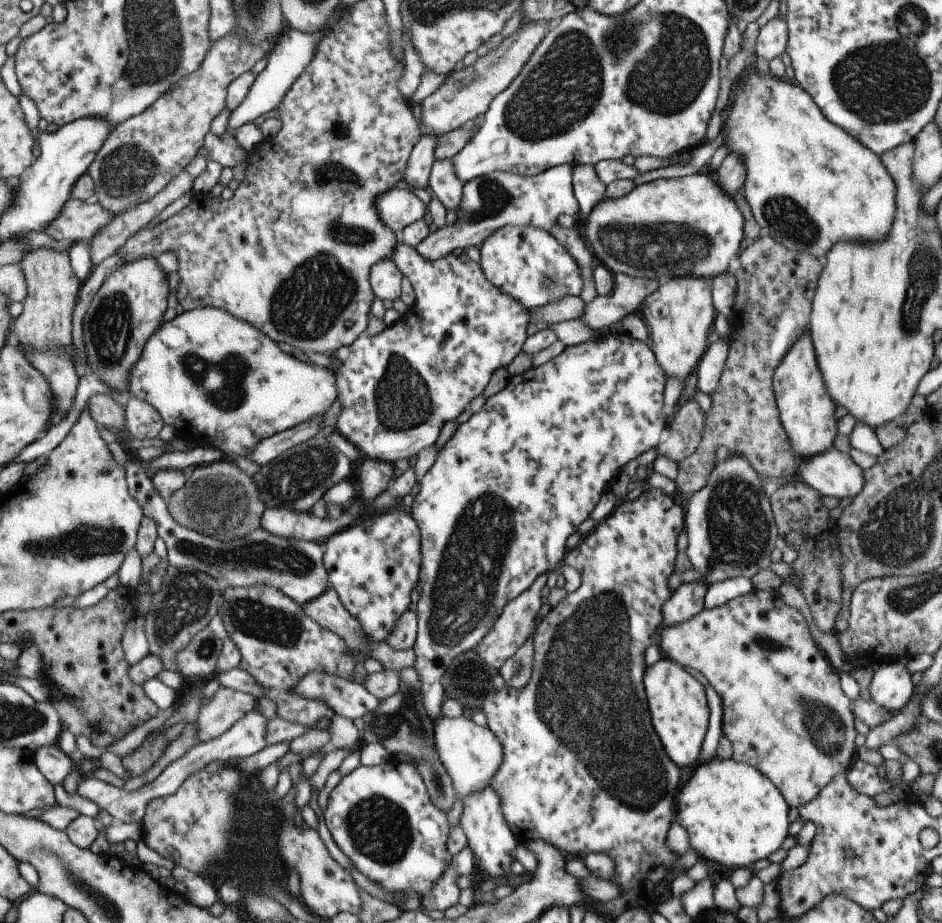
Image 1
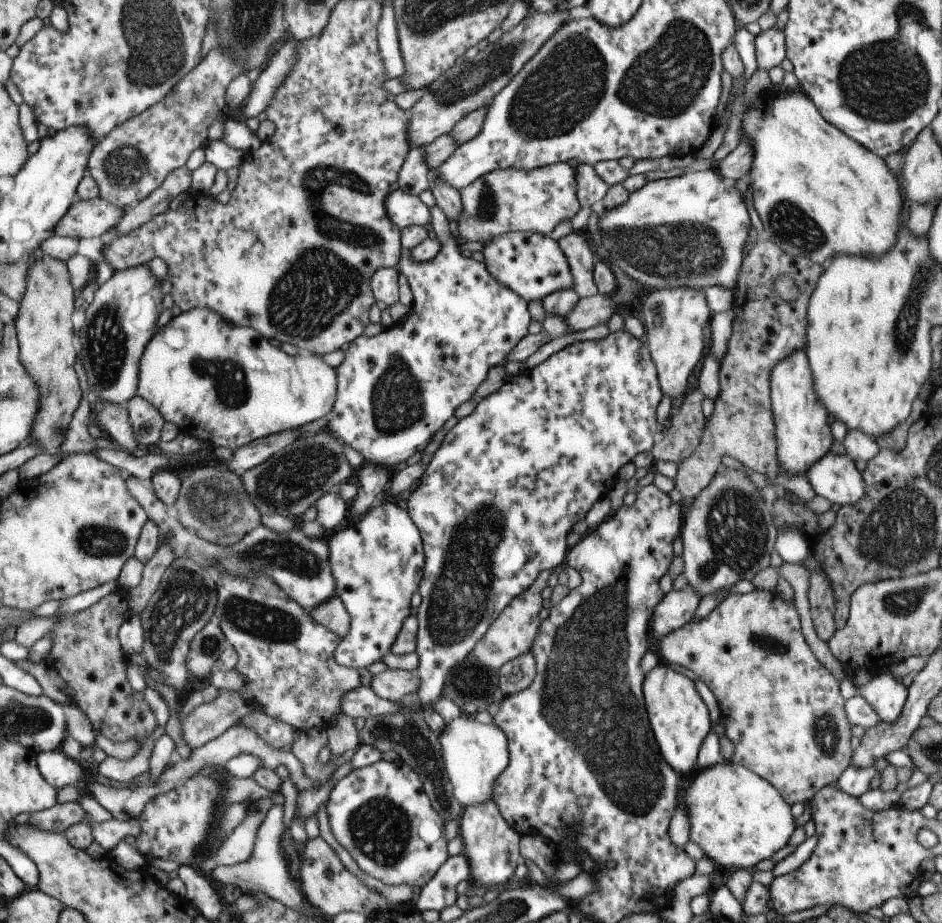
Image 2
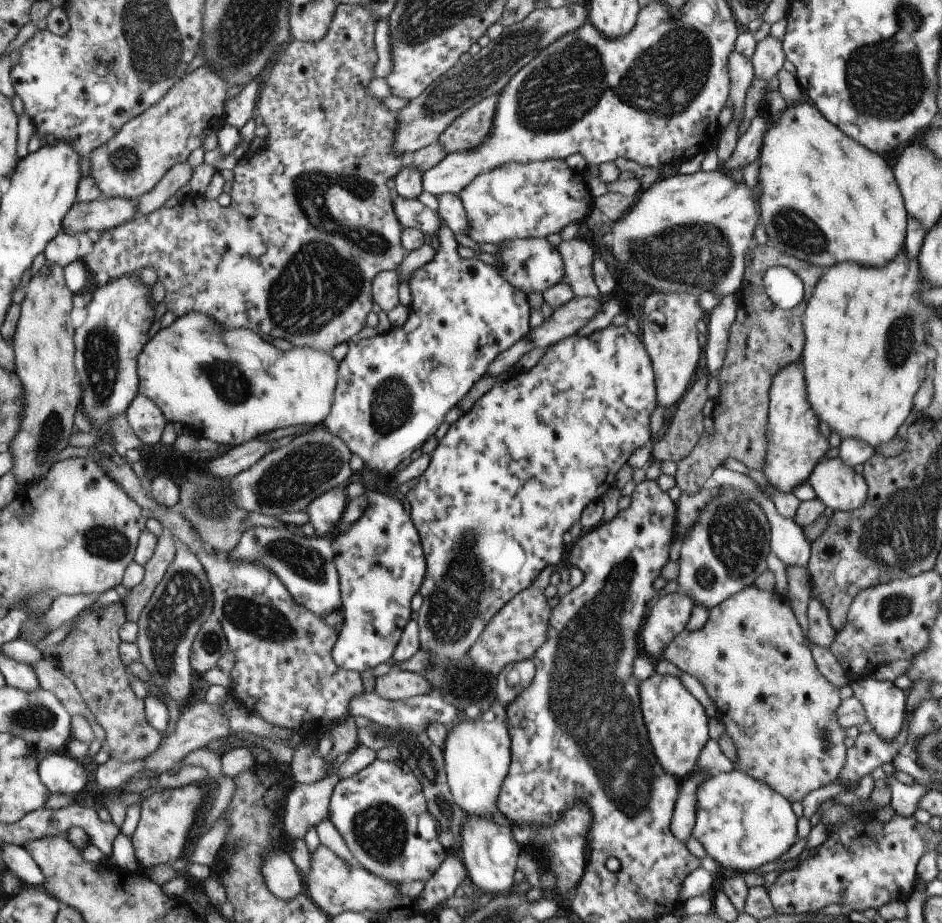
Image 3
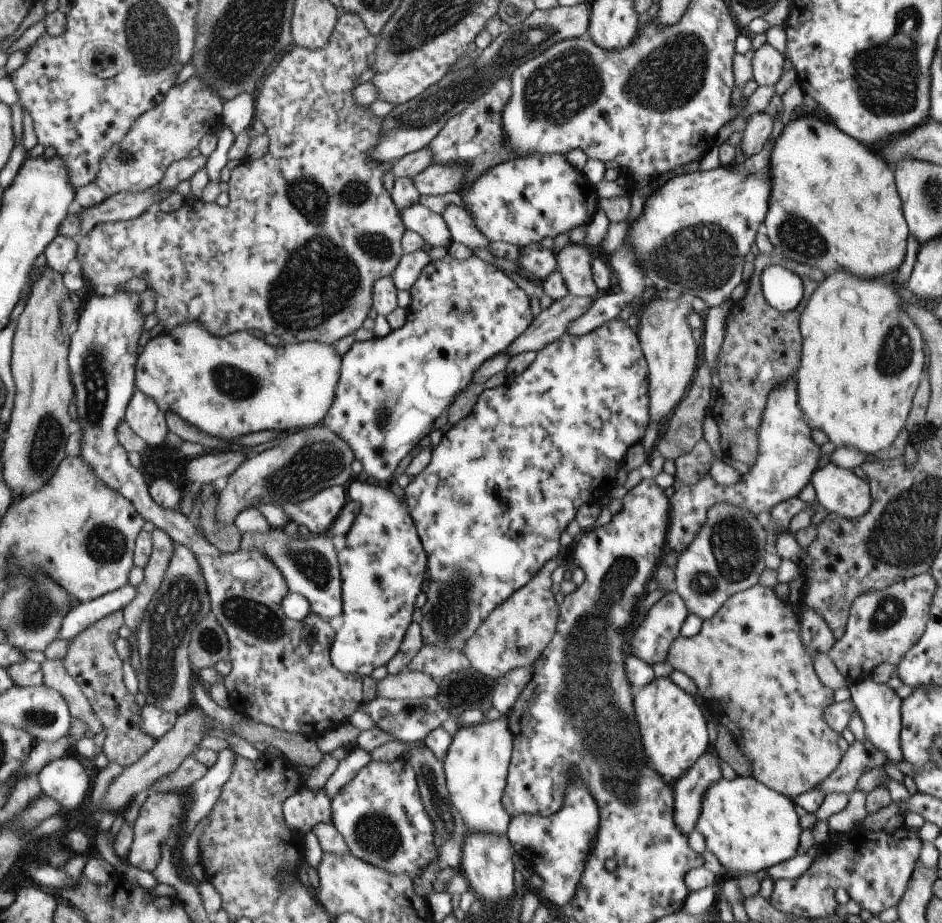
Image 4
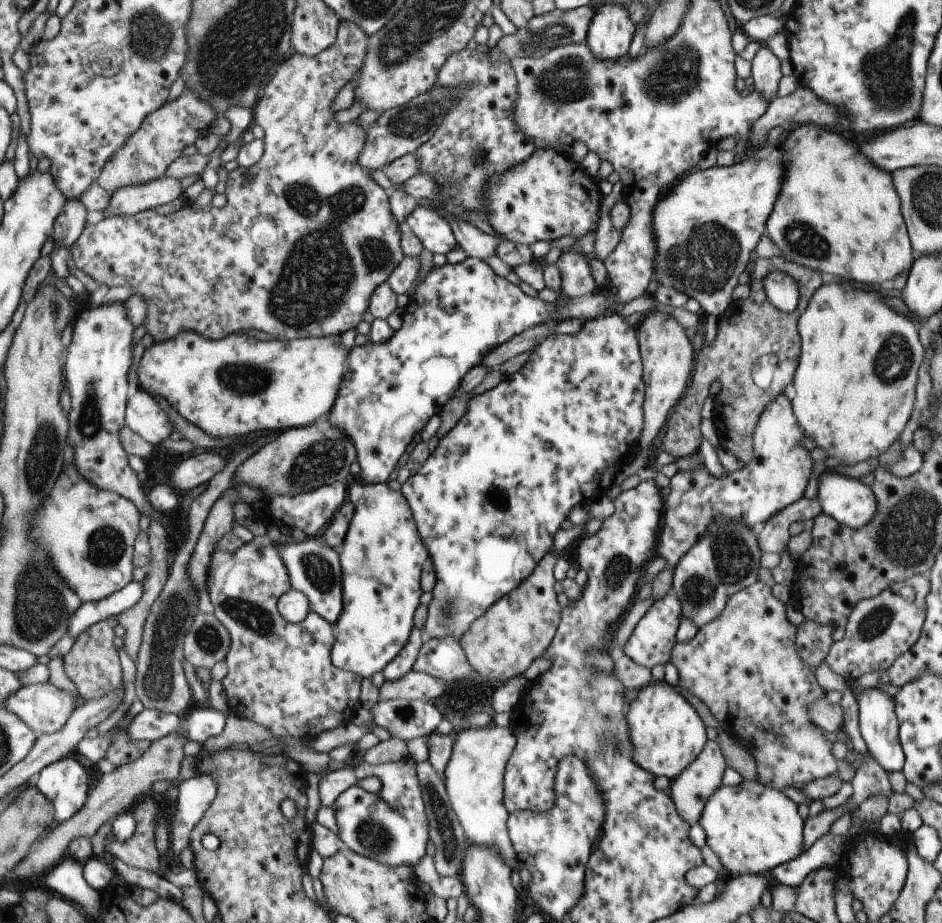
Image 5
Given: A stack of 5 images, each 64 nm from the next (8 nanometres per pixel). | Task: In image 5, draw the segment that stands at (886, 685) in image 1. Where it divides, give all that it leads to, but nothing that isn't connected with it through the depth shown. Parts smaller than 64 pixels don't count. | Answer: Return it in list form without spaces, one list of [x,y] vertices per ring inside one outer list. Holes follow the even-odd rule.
[[[851,687],[858,707],[859,734],[865,743],[869,755],[885,772],[897,772],[902,769],[904,756],[897,736],[899,722],[895,716],[893,697],[885,694],[877,687],[859,689]]]

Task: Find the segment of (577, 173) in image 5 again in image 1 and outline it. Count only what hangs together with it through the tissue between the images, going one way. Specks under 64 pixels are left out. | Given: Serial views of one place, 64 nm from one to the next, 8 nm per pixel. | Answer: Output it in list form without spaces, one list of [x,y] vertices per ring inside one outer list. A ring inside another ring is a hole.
[[[562,164],[548,168],[537,176],[521,176],[507,171],[493,171],[462,184],[462,195],[455,208],[456,221],[432,228],[415,250],[425,260],[437,260],[457,248],[477,246],[492,232],[505,226],[541,228],[549,231],[559,214],[577,215],[577,202],[573,196],[572,165]]]

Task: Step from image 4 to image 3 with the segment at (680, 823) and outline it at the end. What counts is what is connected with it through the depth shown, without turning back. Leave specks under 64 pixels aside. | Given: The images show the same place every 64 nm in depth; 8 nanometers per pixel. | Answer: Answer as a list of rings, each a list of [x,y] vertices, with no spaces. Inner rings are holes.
[[[697,767],[693,773],[679,781],[677,800],[670,818],[669,830],[682,843],[687,842],[687,839],[691,836],[695,820],[695,790],[709,776],[710,773],[698,770]]]

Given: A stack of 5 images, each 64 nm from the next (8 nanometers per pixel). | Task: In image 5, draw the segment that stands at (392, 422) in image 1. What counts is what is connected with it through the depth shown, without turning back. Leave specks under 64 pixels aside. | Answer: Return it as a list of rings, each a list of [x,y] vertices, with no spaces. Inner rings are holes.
[[[466,257],[460,262],[443,266],[431,266],[422,281],[417,283],[409,302],[404,306],[401,327],[383,344],[367,342],[363,346],[352,346],[345,358],[345,368],[337,396],[325,416],[326,421],[341,430],[353,442],[359,466],[359,478],[365,484],[387,483],[399,457],[419,434],[433,414],[452,398],[461,384],[461,379],[470,368],[479,365],[483,358],[499,344],[512,336],[541,324],[543,320],[589,320],[605,314],[615,315],[620,309],[613,304],[611,296],[589,294],[569,298],[561,308],[555,303],[546,304],[539,297],[527,296],[518,286],[498,276],[483,260]]]

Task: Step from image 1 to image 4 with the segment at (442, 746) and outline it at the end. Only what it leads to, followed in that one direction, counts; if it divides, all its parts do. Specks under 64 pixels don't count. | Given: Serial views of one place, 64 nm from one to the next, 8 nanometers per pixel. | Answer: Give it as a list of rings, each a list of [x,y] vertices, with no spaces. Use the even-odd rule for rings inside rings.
[[[499,714],[494,720],[459,726],[451,736],[442,760],[450,803],[460,812],[468,832],[495,836],[506,834],[510,816],[500,801],[512,750],[512,736],[506,722],[506,716]]]

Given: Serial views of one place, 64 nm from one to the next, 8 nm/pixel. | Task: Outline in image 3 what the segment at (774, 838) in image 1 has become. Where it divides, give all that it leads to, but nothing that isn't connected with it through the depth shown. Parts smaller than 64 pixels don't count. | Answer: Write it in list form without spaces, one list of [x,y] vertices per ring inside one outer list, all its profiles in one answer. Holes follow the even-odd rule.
[[[736,767],[731,772],[710,774],[695,790],[695,820],[691,836],[702,846],[705,852],[723,868],[733,870],[734,874],[744,874],[759,869],[759,866],[777,861],[797,840],[795,824],[797,818],[791,811],[791,805],[784,796],[775,792],[769,785]]]

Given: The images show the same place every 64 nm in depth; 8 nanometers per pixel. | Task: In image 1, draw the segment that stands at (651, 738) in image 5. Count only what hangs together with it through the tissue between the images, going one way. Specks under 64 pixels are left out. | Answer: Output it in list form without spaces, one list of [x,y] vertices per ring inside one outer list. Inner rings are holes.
[[[663,656],[644,670],[642,682],[650,720],[667,758],[678,769],[697,762],[708,724],[704,687],[679,664]]]

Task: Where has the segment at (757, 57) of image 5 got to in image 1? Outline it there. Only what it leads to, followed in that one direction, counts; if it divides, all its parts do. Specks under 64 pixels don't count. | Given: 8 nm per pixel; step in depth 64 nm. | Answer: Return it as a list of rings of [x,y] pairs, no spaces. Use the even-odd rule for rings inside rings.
[[[777,14],[759,27],[755,40],[755,55],[763,60],[773,60],[783,54],[787,42],[785,16]]]

